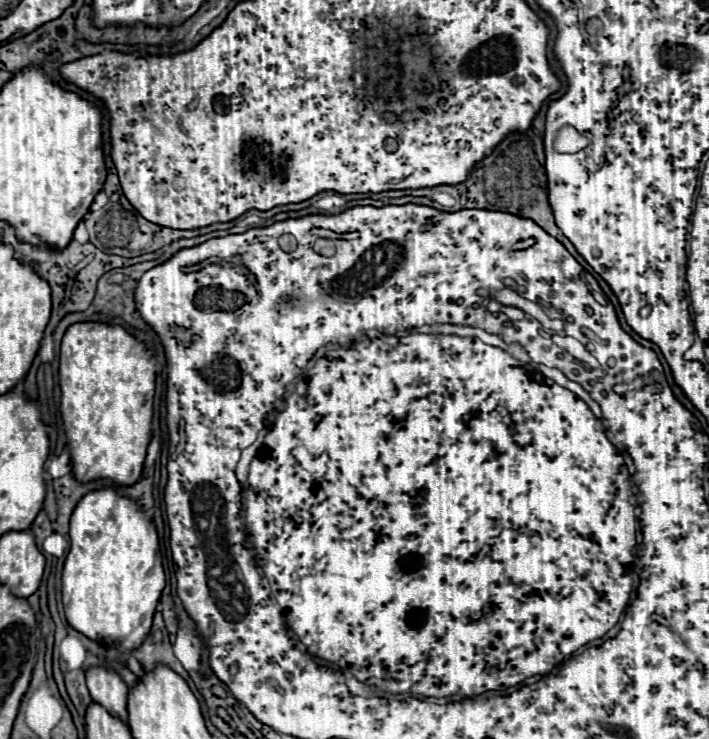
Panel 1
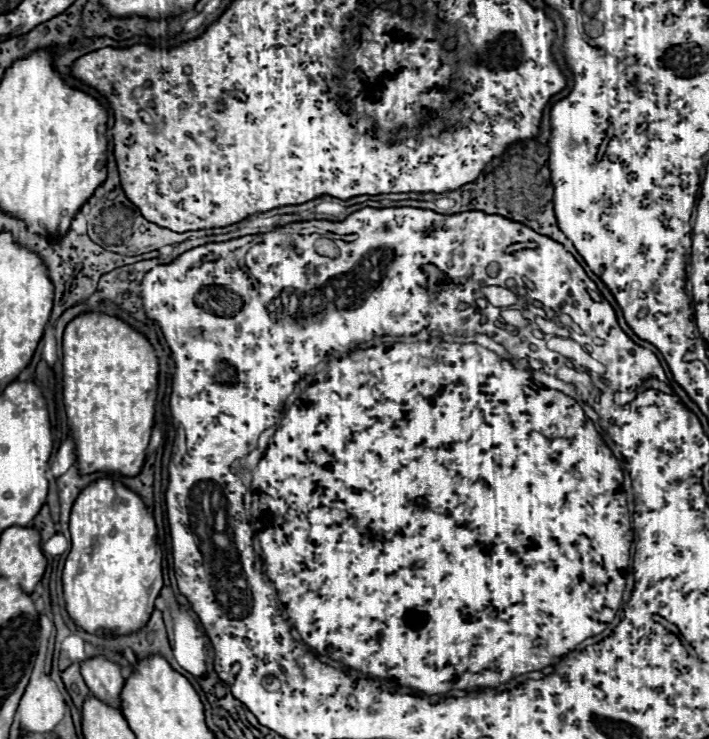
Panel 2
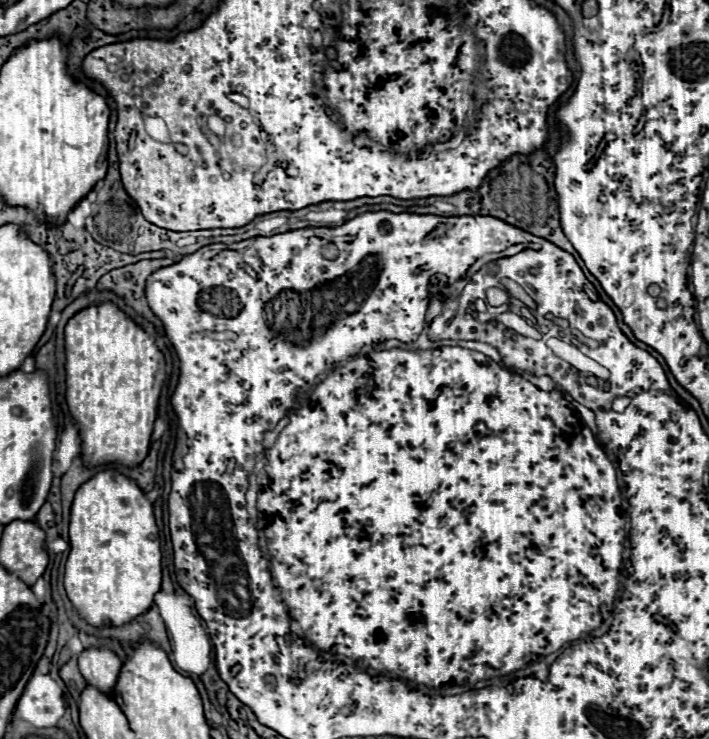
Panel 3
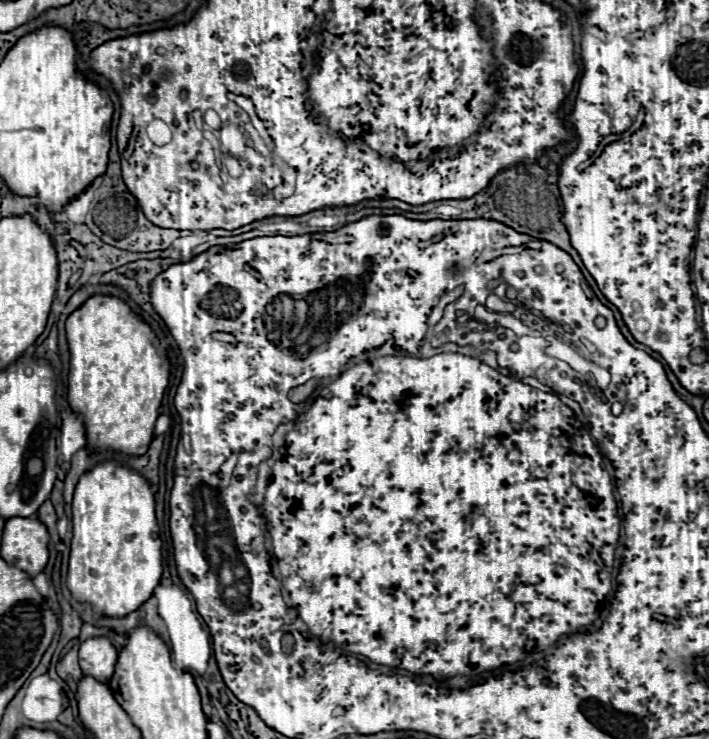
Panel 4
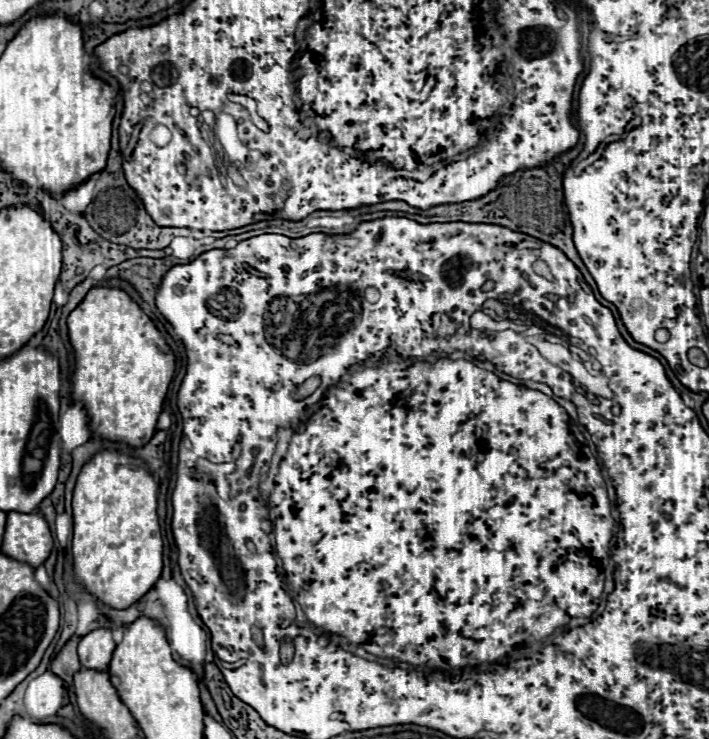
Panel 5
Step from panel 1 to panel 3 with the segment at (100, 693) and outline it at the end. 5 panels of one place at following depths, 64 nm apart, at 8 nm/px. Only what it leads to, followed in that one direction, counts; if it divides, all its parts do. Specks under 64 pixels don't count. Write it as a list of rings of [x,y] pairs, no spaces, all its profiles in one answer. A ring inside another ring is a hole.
[[[90,648],[78,656],[78,666],[82,676],[90,686],[102,690],[102,694],[112,696],[122,662],[118,656],[104,648]]]

